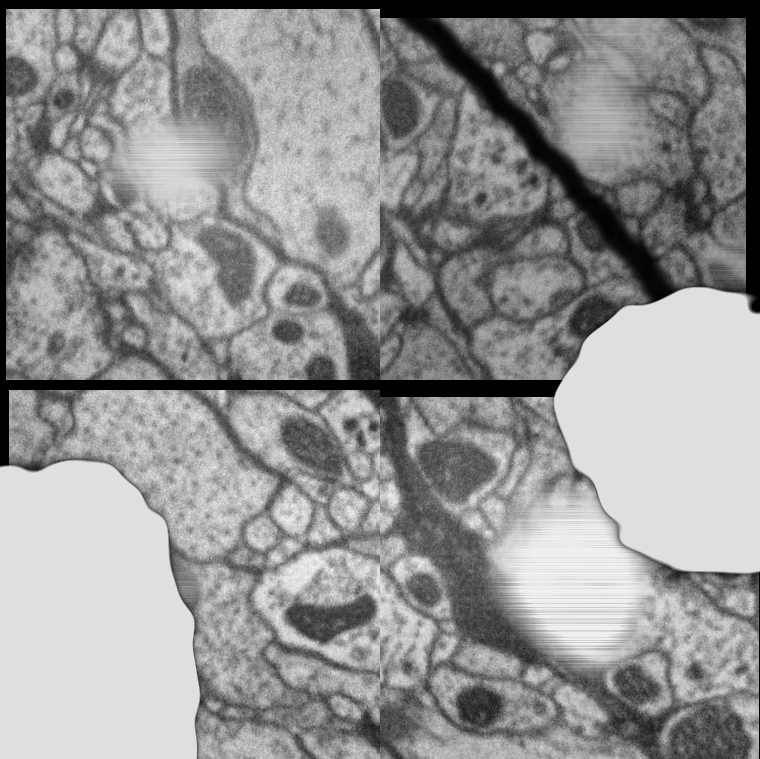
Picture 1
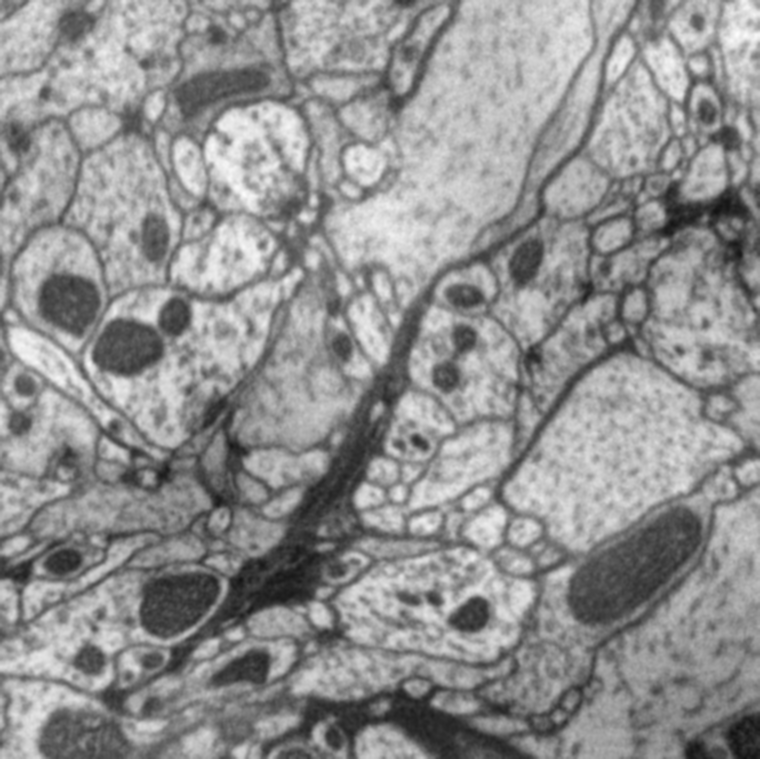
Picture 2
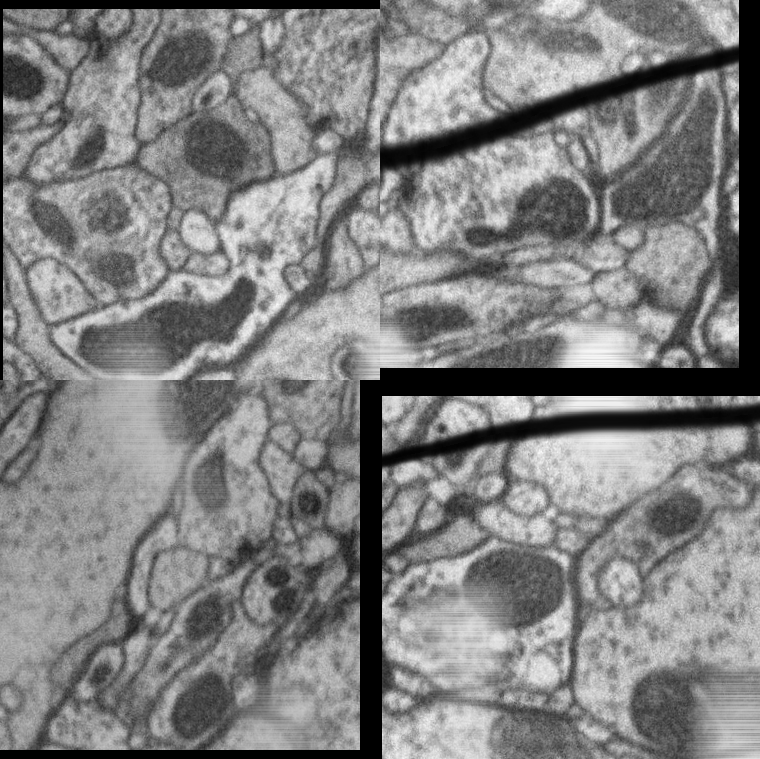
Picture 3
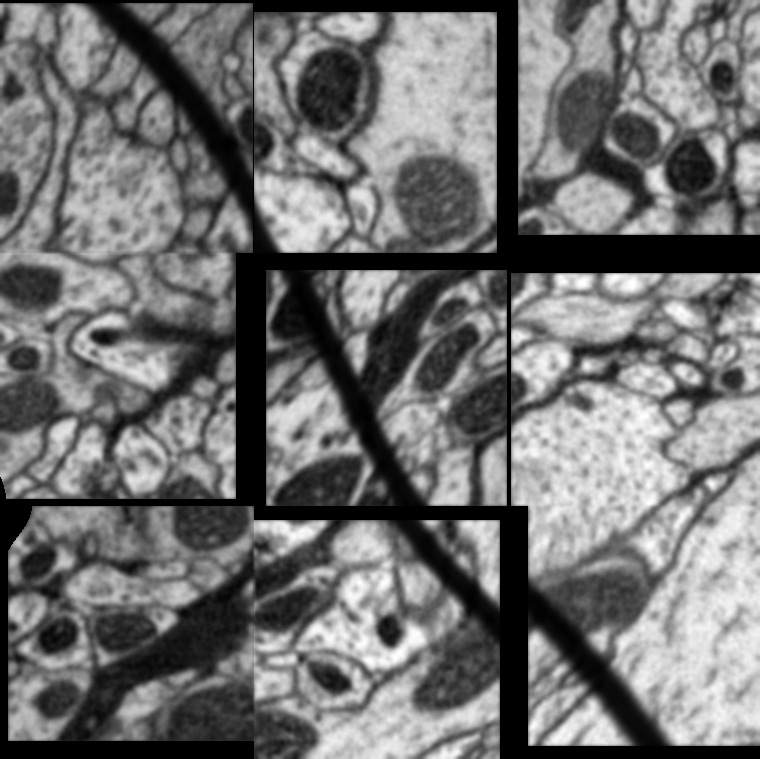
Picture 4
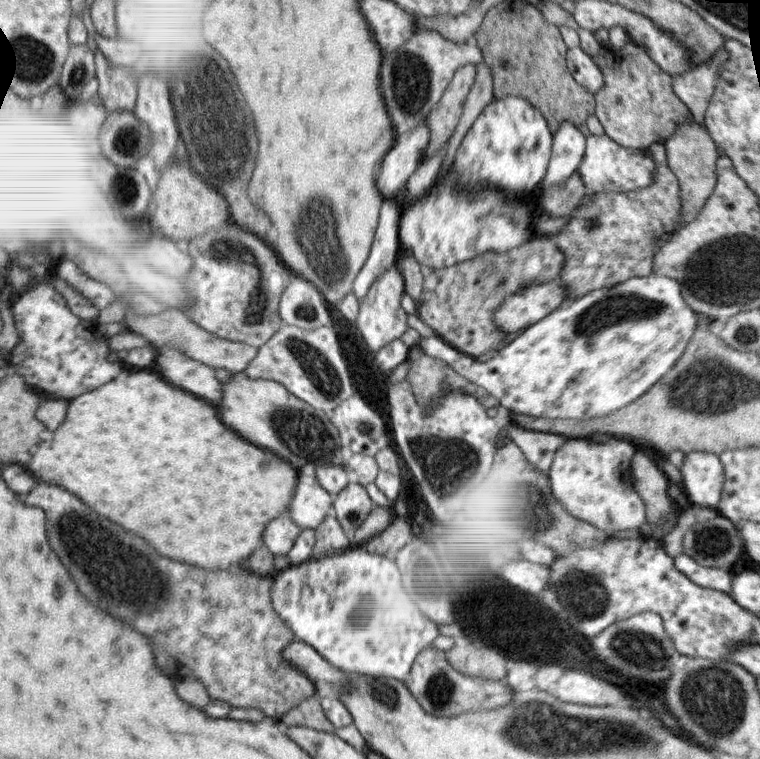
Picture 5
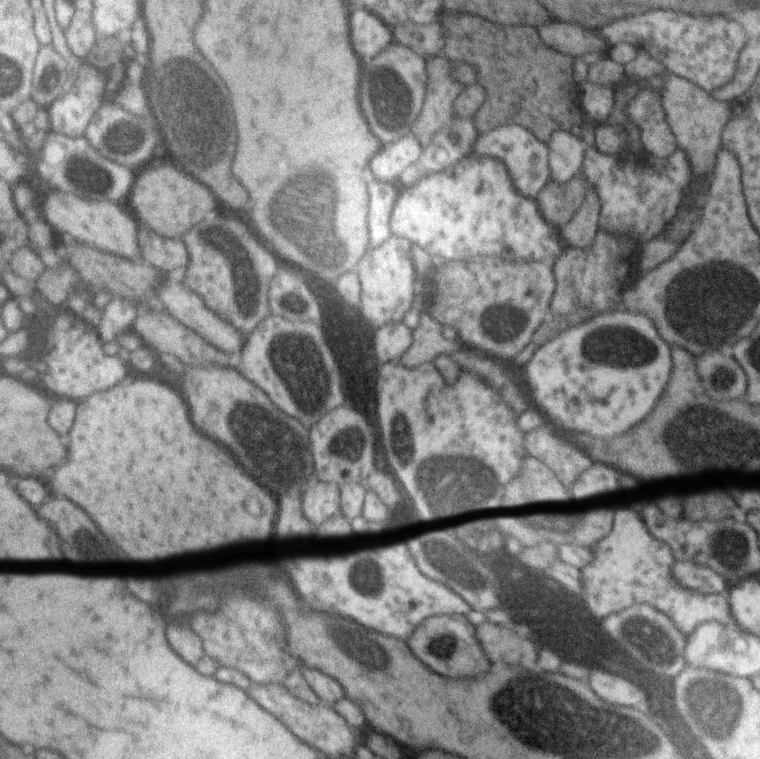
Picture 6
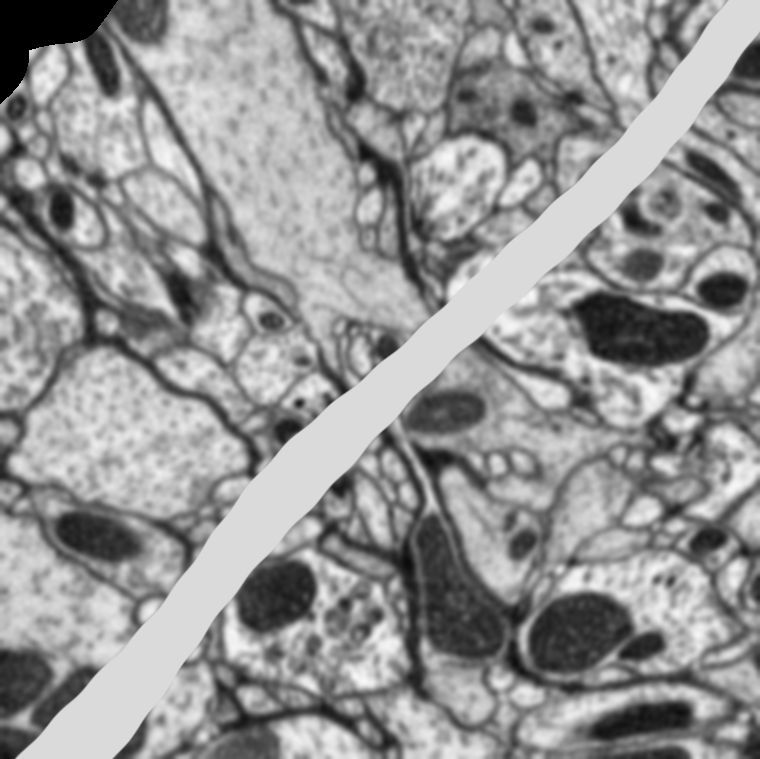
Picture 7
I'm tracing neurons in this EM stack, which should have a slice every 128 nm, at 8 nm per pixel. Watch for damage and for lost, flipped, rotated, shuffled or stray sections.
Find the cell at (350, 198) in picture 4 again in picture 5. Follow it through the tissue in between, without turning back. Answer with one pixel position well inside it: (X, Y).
(384, 249)

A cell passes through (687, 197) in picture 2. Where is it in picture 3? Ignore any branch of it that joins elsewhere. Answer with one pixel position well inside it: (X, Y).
(346, 501)

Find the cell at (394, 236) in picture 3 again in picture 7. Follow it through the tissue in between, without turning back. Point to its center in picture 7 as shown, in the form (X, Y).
(718, 657)

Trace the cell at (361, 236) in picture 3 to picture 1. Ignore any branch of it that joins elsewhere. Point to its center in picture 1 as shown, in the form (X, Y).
(386, 183)

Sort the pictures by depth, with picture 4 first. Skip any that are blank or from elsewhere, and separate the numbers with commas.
4, 6, 5, 1, 2, 7, 3

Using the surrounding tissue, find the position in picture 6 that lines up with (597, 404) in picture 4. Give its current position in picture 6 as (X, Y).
(153, 416)

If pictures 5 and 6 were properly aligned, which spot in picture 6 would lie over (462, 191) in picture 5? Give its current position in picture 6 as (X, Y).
(463, 199)

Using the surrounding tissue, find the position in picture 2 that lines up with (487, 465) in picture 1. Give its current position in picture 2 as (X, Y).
(265, 469)

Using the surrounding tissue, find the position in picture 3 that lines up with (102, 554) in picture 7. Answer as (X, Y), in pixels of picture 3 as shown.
(647, 552)

